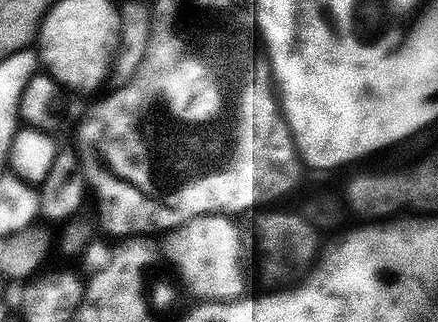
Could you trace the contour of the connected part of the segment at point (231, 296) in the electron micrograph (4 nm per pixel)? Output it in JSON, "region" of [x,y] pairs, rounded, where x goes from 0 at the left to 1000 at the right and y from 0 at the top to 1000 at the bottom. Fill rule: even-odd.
{"region":[[[450,674],[404,711],[381,720],[370,748],[365,798],[397,832],[404,882],[443,922],[489,941],[543,941],[571,873],[562,863],[562,798],[553,789],[553,724],[541,683],[511,674]]]}

